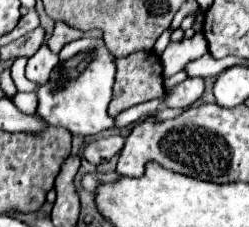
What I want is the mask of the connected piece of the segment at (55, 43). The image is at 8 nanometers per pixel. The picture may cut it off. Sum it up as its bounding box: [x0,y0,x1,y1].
[47,22,83,54]

